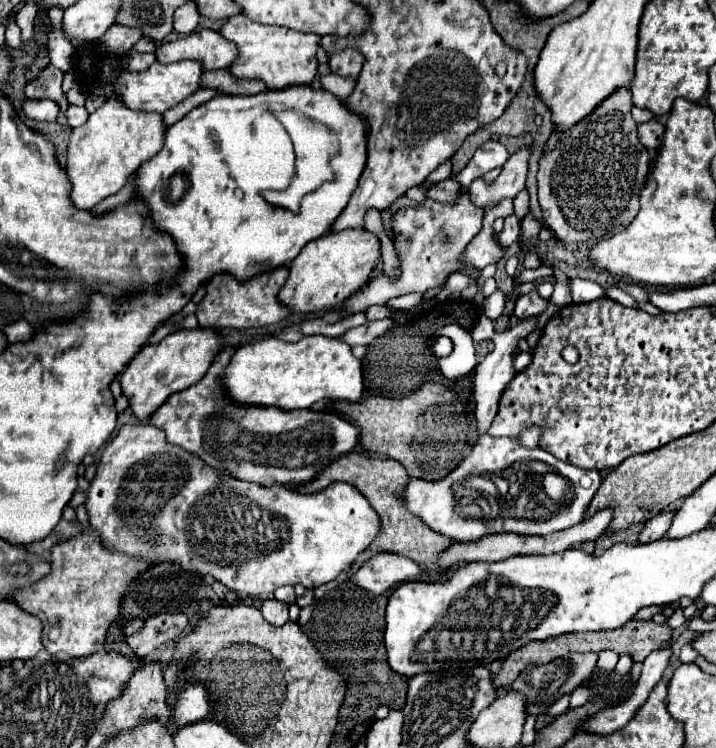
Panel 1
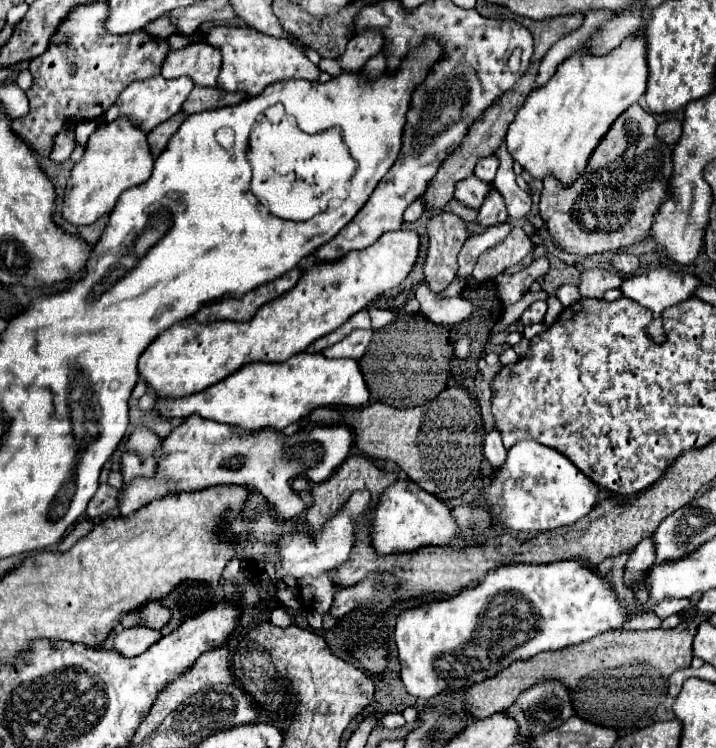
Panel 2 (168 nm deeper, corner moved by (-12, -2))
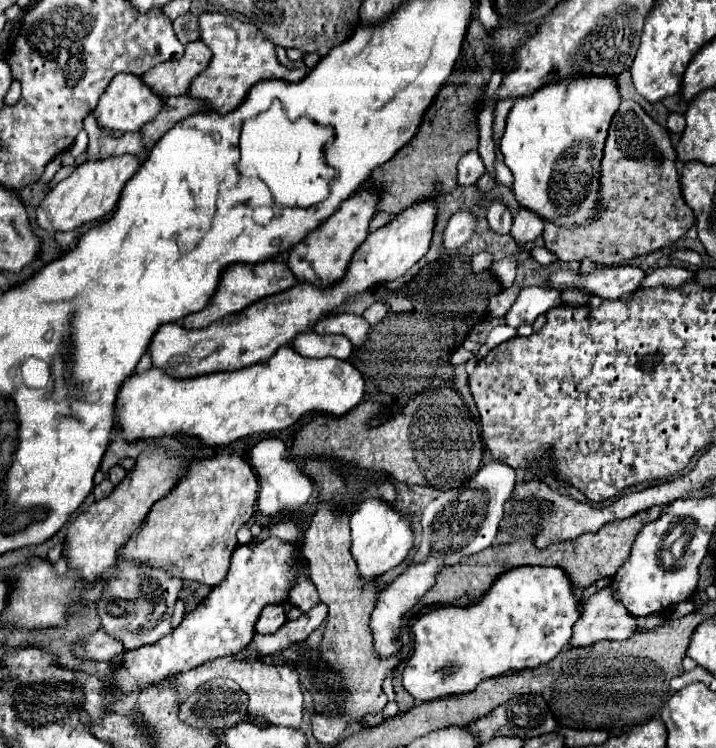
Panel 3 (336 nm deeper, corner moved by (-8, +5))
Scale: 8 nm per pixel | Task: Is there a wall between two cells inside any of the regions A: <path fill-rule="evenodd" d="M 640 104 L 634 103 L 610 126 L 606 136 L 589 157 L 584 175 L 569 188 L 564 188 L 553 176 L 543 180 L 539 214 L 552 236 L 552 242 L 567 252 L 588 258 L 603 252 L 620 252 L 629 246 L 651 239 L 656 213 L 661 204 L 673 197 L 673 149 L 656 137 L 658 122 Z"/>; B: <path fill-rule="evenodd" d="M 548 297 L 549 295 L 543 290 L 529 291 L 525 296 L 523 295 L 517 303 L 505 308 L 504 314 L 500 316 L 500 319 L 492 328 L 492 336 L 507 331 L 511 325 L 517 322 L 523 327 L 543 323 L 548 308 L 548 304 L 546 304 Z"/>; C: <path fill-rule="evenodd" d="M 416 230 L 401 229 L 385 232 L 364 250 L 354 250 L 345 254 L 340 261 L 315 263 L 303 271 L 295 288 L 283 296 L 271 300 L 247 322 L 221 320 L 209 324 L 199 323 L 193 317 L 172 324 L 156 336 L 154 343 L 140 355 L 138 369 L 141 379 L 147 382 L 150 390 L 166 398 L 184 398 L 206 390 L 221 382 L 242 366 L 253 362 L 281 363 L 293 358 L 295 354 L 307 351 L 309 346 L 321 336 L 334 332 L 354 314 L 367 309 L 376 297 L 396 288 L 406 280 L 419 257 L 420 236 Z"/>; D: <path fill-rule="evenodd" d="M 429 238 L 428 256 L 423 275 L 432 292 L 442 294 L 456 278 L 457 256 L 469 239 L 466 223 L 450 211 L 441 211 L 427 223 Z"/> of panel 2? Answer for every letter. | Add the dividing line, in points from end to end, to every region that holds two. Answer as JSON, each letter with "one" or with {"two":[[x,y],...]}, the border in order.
{"A":"one","B":{"two":[[546,300],[536,299],[533,301],[520,315],[519,321]]},"C":"one","D":"one"}

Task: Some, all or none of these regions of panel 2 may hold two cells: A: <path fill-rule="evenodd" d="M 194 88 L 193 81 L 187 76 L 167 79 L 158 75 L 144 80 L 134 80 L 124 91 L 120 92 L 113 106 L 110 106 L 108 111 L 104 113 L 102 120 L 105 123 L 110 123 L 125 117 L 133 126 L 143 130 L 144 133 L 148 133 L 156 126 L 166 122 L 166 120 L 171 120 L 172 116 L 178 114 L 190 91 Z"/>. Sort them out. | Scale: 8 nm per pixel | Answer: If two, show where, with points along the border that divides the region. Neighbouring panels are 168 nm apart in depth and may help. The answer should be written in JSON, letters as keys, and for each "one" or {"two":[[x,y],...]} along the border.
{"A":"one"}

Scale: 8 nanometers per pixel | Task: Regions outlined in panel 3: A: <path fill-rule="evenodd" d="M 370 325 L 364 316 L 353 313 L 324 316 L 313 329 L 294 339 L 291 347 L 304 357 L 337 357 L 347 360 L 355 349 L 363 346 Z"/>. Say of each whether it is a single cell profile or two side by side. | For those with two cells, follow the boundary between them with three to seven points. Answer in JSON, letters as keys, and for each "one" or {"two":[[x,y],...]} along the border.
{"A":{"two":[[313,329],[320,335],[330,333],[344,334],[356,348]]}}

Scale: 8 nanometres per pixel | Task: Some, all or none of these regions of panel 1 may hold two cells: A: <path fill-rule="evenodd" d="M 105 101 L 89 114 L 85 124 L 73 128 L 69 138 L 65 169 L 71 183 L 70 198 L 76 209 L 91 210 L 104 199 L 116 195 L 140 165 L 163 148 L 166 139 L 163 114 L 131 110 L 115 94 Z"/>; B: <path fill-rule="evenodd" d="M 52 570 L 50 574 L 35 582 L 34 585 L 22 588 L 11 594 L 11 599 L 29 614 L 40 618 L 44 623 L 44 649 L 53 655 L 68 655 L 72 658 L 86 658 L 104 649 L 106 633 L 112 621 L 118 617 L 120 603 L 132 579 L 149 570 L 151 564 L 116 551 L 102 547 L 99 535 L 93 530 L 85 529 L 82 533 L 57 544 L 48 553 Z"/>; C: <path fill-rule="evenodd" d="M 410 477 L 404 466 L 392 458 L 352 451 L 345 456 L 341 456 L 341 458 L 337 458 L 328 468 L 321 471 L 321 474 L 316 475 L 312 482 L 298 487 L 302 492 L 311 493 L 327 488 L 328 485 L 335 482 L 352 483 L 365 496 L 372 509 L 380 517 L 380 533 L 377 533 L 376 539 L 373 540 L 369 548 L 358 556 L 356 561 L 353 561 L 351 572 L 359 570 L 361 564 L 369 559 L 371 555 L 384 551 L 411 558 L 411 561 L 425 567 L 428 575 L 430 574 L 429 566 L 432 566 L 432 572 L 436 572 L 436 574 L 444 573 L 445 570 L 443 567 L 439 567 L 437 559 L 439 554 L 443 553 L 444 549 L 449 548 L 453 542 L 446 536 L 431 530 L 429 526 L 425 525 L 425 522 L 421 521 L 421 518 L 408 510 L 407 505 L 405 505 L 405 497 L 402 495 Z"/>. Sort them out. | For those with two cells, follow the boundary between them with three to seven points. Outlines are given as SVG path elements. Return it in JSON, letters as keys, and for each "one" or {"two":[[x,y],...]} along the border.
{"A":"one","B":"one","C":"one"}

